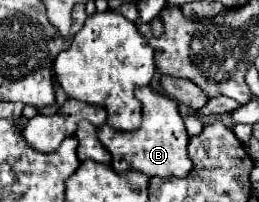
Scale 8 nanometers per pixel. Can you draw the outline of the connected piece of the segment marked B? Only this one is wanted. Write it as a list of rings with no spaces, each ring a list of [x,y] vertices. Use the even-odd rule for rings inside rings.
[[[149,86],[135,90],[135,98],[143,104],[143,122],[141,122],[139,130],[135,130],[131,134],[123,134],[119,130],[111,130],[111,126],[107,126],[107,124],[97,128],[99,142],[113,156],[111,168],[119,174],[135,170],[135,172],[141,172],[149,178],[153,178],[153,176],[159,176],[165,180],[167,178],[187,178],[187,174],[193,168],[191,158],[187,154],[189,136],[187,136],[185,124],[179,116],[175,100],[167,98],[161,92],[151,90]]]

